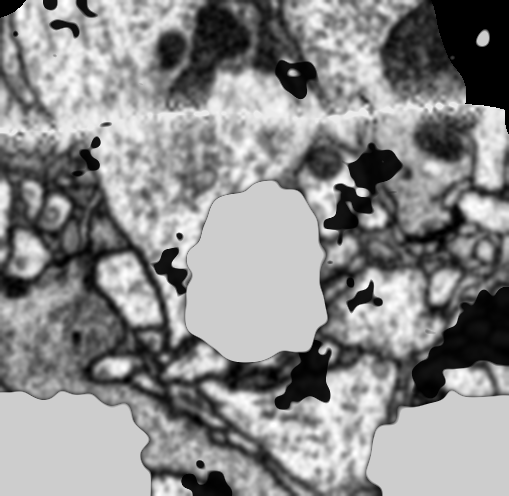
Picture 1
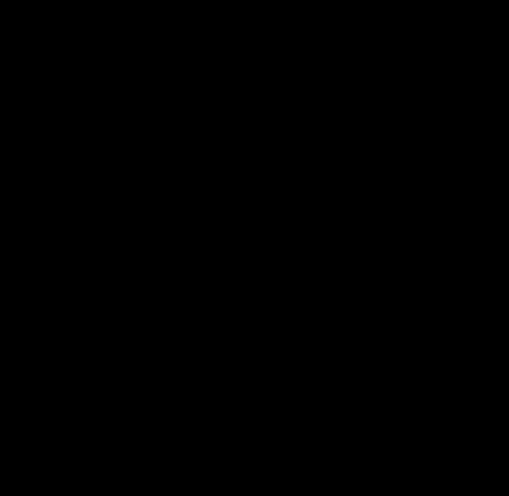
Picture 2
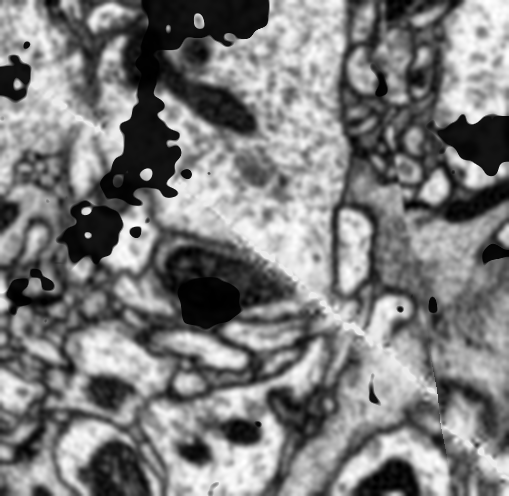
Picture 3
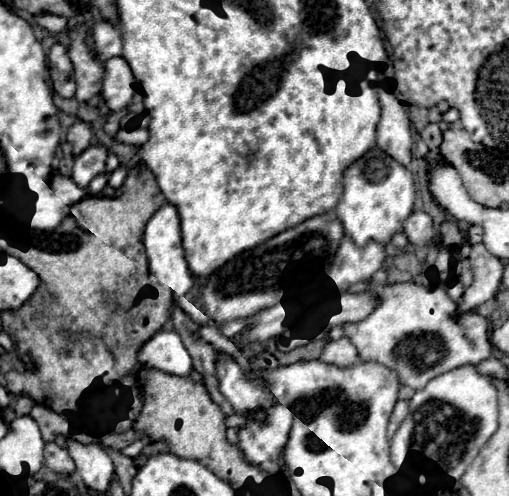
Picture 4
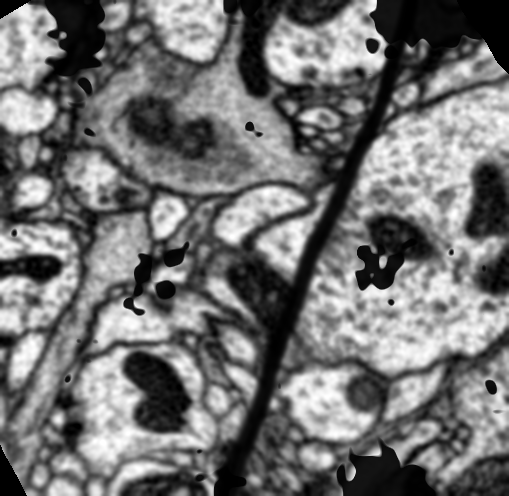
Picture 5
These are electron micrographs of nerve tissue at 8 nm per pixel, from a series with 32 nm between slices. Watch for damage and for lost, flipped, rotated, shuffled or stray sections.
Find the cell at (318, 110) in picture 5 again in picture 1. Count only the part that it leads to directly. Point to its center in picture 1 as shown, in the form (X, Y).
(58, 210)

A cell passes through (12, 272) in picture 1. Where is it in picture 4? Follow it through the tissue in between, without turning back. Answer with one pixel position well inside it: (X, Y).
(64, 191)

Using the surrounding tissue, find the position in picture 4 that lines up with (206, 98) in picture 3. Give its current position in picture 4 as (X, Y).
(270, 70)

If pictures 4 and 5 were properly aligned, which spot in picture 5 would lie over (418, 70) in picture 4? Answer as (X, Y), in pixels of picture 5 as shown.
(482, 394)

